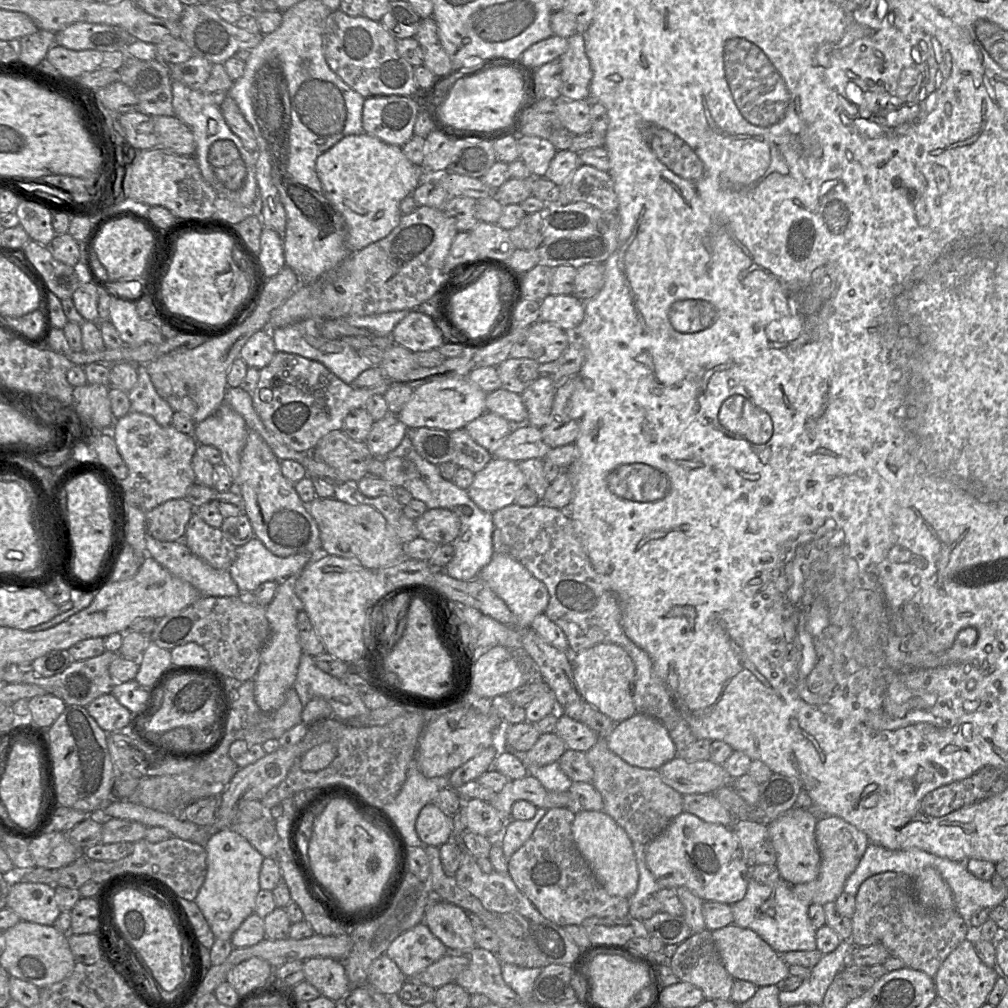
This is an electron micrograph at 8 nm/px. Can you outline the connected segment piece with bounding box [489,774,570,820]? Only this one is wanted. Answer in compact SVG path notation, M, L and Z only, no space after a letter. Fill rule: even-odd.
M528 774L524 778L510 780L489 802L504 820L511 818L512 805L518 800L531 802L537 808L566 808L570 799L569 791L547 790L540 781Z

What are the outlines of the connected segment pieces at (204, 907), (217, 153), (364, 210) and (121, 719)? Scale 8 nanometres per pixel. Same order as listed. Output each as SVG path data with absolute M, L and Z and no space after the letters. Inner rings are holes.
M231 828L212 835L204 844L207 852L207 871L194 902L210 926L215 938L230 940L242 922L254 913L260 891L260 870L264 857L249 841Z
M172 80L172 105L175 116L192 132L195 140L194 159L202 176L216 191L218 197L226 198L250 208L258 191L255 174L255 154L248 151L241 140L227 125L219 105L201 90L193 90L183 83Z
M366 132L343 137L317 157L316 173L322 184L324 196L343 215L348 225L345 246L349 252L356 252L384 238L399 224L402 216L399 204L421 183L423 171L425 170L422 167L407 159L402 147L387 144Z
M111 693L97 697L86 706L86 709L107 733L127 731L132 717L132 713Z

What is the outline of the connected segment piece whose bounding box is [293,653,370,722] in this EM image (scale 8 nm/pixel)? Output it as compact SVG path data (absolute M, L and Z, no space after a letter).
M307 653L301 655L293 687L303 706L314 697L322 697L331 705L333 717L344 722L370 711L362 700L362 694L319 669L313 656Z

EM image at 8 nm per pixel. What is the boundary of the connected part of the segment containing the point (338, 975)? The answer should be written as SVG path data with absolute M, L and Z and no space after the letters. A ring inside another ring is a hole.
M329 957L310 958L304 961L304 974L307 982L331 1000L344 1000L351 990L342 961Z

